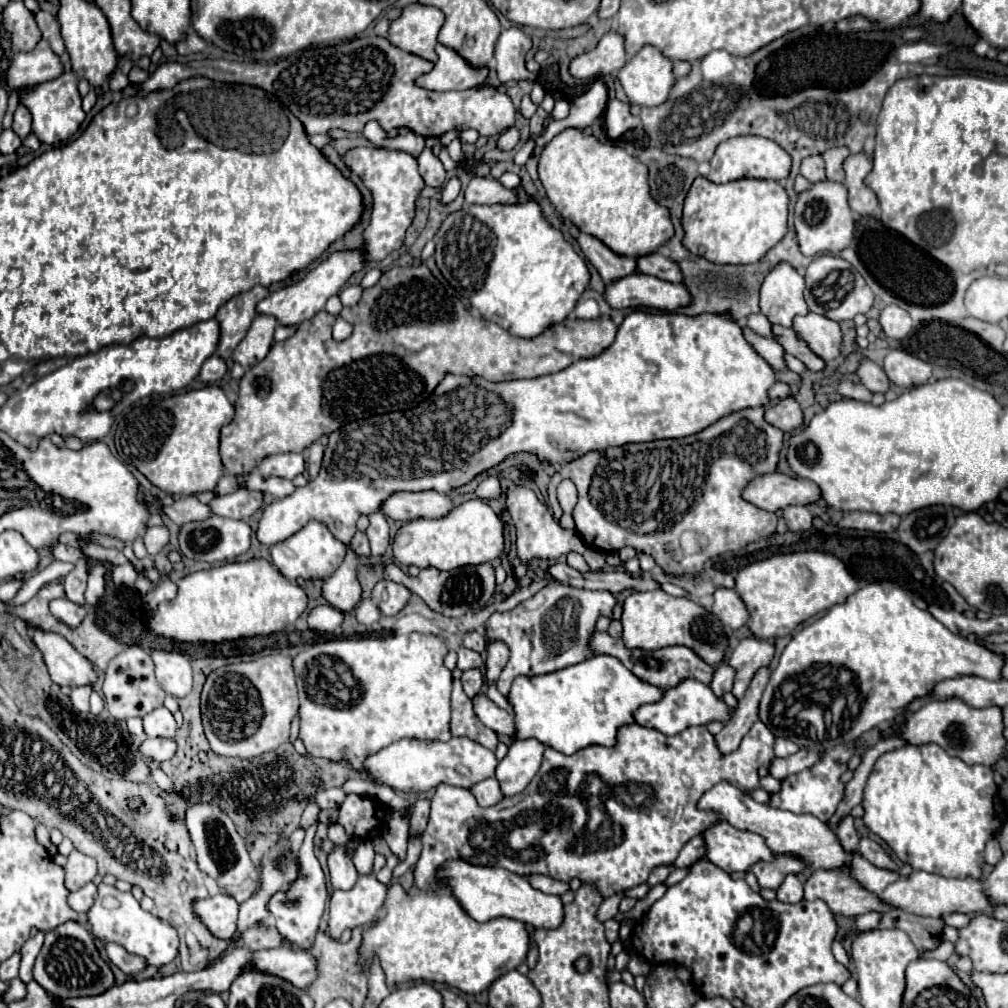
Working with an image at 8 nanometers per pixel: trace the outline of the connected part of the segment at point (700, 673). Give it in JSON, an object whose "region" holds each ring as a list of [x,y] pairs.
{"region":[[[593,633],[593,643],[591,647],[595,649],[595,655],[613,655],[617,657],[629,671],[633,671],[637,677],[665,689],[673,689],[675,685],[679,685],[679,681],[683,681],[683,677],[691,677],[695,681],[703,681],[703,685],[711,683],[713,677],[713,665],[709,665],[707,661],[703,661],[693,649],[687,649],[685,645],[675,645],[675,647],[665,647],[665,649],[657,649],[657,651],[645,651],[645,649],[627,649],[623,645],[621,639],[613,639],[607,633]]]}

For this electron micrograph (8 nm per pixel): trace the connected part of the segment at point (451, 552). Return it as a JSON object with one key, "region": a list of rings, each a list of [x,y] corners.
{"region":[[[467,499],[439,519],[415,519],[397,531],[393,541],[393,555],[401,565],[417,565],[421,569],[435,567],[439,571],[491,563],[499,559],[503,551],[503,521],[483,499]]]}

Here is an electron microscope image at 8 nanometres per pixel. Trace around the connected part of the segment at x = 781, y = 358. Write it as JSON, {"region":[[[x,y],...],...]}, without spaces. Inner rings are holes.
{"region":[[[745,327],[745,337],[753,345],[753,349],[775,369],[775,371],[787,371],[785,353],[783,347],[775,339],[765,339],[761,335],[755,335],[749,327]]]}

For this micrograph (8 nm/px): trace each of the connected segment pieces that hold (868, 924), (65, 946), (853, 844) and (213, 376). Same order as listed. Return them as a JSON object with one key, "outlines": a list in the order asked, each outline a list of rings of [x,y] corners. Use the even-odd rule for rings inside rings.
{"outlines":[[[[871,911],[871,913],[865,913],[865,915],[859,915],[857,921],[855,921],[855,929],[853,931],[867,931],[867,929],[875,929],[881,921],[881,915],[879,911]]],[[[65,921],[57,929],[49,931],[45,935],[45,943],[39,951],[39,957],[35,959],[33,979],[49,993],[57,997],[87,997],[87,995],[99,995],[113,987],[113,973],[109,965],[99,959],[99,951],[95,947],[95,939],[77,921]]],[[[851,815],[843,817],[843,821],[839,821],[839,825],[835,825],[835,833],[837,833],[839,841],[845,845],[847,851],[857,851],[859,837],[857,837],[857,833],[855,833],[853,817],[851,817]]],[[[211,355],[203,367],[201,367],[201,373],[199,373],[199,381],[203,383],[215,383],[219,381],[227,371],[227,365],[225,365],[225,359],[221,359],[219,355]]]]}

